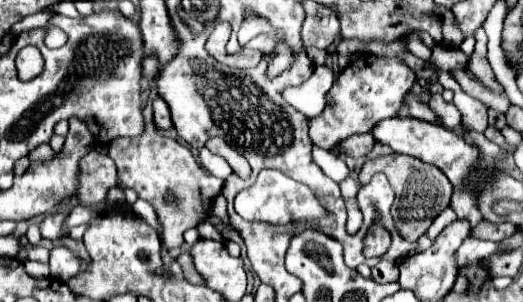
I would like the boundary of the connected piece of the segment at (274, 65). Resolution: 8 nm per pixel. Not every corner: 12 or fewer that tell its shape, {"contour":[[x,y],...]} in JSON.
{"contour":[[279,46],[275,60],[269,64],[269,76],[277,76],[291,64],[291,54]]}

